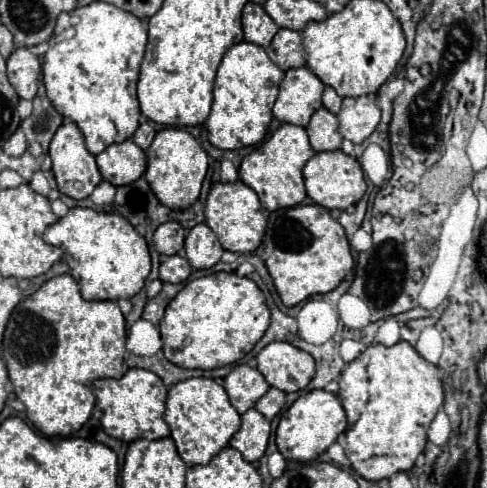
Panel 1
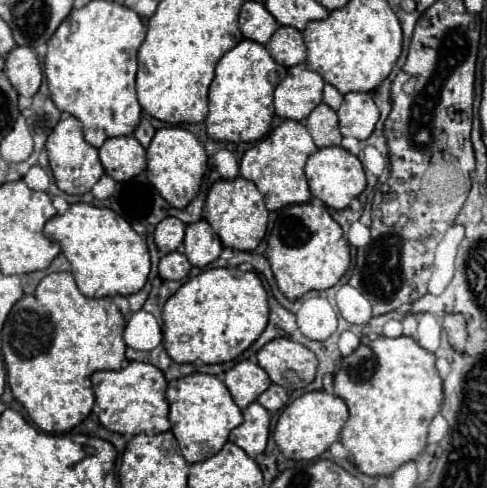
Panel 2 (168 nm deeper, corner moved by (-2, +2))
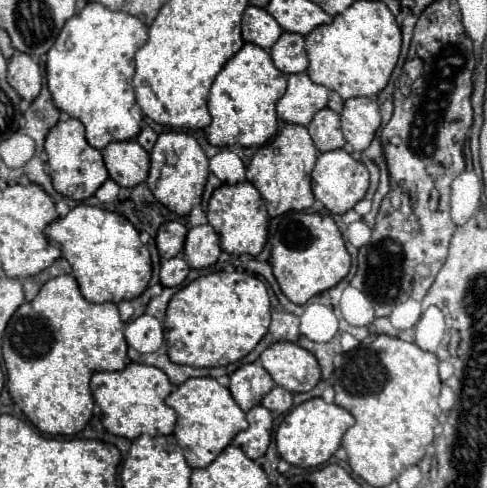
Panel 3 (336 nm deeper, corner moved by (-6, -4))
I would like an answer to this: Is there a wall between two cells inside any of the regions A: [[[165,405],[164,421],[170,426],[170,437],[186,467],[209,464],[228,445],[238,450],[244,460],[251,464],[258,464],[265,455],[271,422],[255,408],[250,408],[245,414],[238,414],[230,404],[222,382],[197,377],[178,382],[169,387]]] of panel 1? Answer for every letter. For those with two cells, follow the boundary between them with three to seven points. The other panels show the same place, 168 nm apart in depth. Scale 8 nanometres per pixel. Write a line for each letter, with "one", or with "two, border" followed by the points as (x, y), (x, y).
A: two, border (241, 414), (239, 427), (231, 436), (229, 444)

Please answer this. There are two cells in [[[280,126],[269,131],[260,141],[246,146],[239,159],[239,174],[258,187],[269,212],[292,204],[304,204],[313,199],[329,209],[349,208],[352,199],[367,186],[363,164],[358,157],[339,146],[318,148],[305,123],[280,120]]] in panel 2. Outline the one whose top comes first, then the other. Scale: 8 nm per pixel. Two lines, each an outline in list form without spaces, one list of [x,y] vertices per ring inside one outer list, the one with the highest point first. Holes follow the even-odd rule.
[[[290,119],[280,120],[279,123],[282,124],[278,128],[276,124],[263,139],[246,146],[245,153],[239,159],[239,174],[256,184],[269,212],[313,200],[305,176],[305,167],[308,157],[314,154],[318,147],[305,123]]]
[[[340,145],[318,148],[311,154],[306,162],[305,176],[312,198],[335,210],[349,208],[352,199],[362,194],[367,186],[367,177],[361,160]]]

